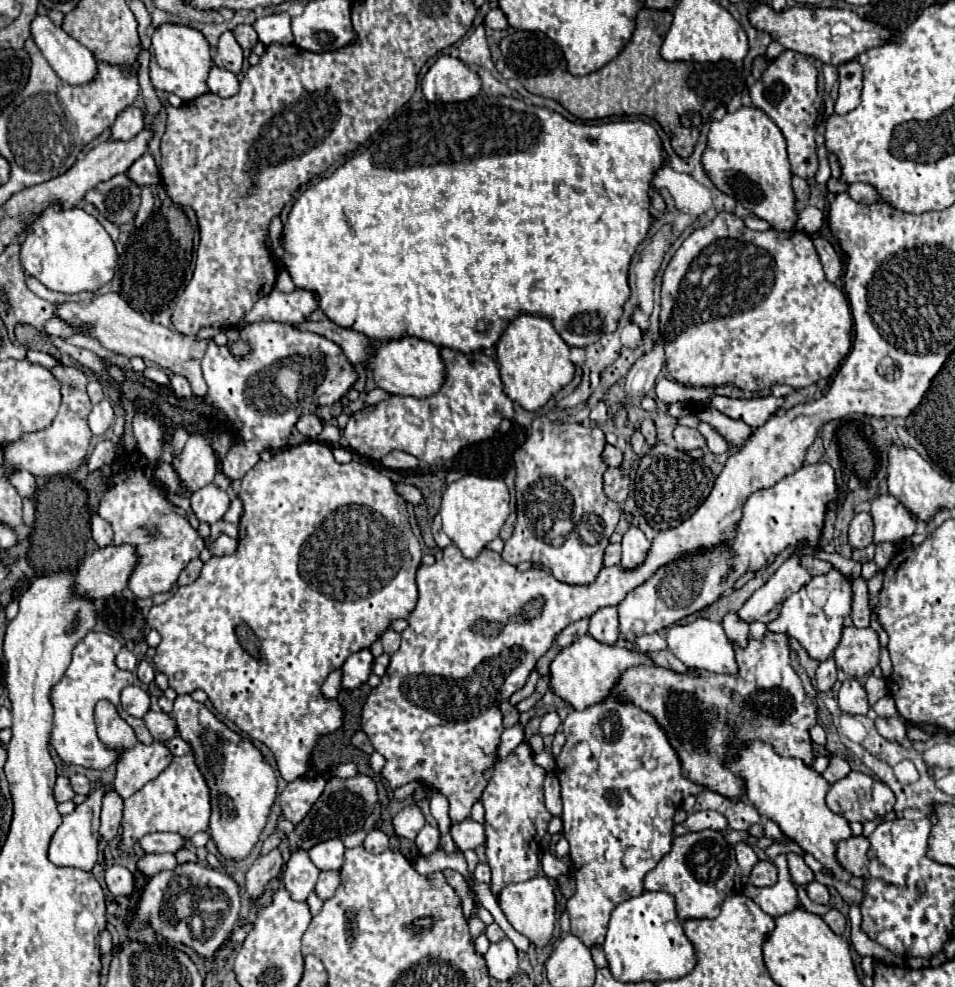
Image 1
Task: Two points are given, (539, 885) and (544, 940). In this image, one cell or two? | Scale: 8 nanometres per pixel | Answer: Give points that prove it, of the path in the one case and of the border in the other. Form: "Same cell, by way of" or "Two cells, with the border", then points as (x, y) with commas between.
Same cell, by way of (532, 889)

